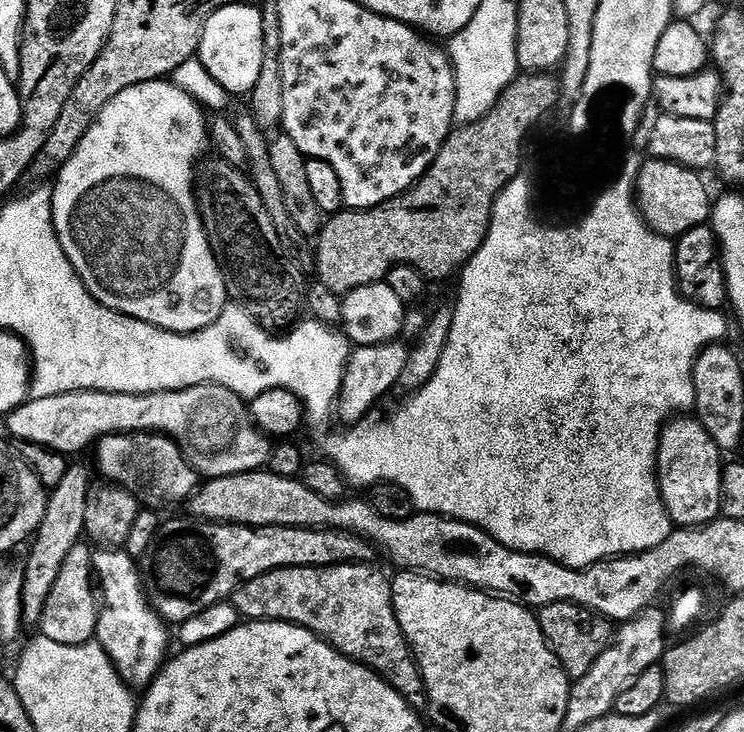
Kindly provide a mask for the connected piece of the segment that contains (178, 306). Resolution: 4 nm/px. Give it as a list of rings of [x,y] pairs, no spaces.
[[[171,79],[148,80],[145,84],[138,86],[130,86],[126,90],[122,90],[122,94],[118,94],[118,98],[114,98],[100,112],[100,119],[90,126],[90,130],[82,138],[82,142],[78,142],[78,150],[70,158],[70,162],[66,162],[66,166],[61,168],[54,180],[54,191],[52,194],[52,221],[56,224],[56,233],[60,236],[62,242],[62,250],[66,254],[66,258],[70,258],[70,262],[74,265],[81,263],[80,256],[88,263],[88,272],[84,276],[84,285],[88,288],[88,293],[99,302],[102,306],[106,306],[115,312],[121,312],[123,316],[129,316],[135,320],[141,320],[147,324],[152,324],[155,328],[161,328],[167,332],[200,332],[206,326],[210,326],[222,314],[222,310],[229,303],[228,291],[224,285],[224,272],[220,269],[220,264],[216,261],[216,256],[212,252],[212,243],[208,240],[208,232],[204,228],[204,218],[202,215],[201,205],[198,203],[198,192],[192,189],[192,171],[196,168],[196,159],[207,150],[208,144],[210,148],[210,120],[204,117],[204,112],[200,109],[200,104],[187,92],[184,88],[179,88],[176,84],[171,84]]]

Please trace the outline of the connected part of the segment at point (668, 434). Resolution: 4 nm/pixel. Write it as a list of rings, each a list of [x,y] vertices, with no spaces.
[[[684,414],[672,418],[663,425],[660,434],[660,455],[658,457],[658,483],[660,497],[673,525],[682,528],[701,528],[721,515],[724,506],[722,484],[725,461],[720,447],[706,434],[699,419]]]

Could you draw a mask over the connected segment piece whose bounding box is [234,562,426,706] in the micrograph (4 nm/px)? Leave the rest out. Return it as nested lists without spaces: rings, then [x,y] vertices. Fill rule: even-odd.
[[[349,562],[347,564],[331,564],[315,568],[279,568],[273,572],[262,574],[257,580],[249,580],[235,593],[234,603],[245,621],[280,620],[283,624],[296,624],[300,628],[310,630],[320,639],[336,648],[343,656],[348,656],[358,664],[364,664],[374,672],[379,672],[392,687],[398,689],[413,706],[423,705],[426,700],[424,679],[412,648],[404,637],[402,626],[396,617],[392,601],[392,581],[383,576],[368,562]]]

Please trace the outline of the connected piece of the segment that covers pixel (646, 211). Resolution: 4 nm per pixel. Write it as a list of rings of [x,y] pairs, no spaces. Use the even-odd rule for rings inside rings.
[[[645,159],[640,165],[640,172],[636,175],[634,191],[636,202],[640,209],[640,215],[652,231],[660,236],[679,238],[685,236],[692,228],[708,224],[714,207],[713,197],[708,197],[708,188],[699,171],[684,168],[680,164],[672,164],[668,160]]]

